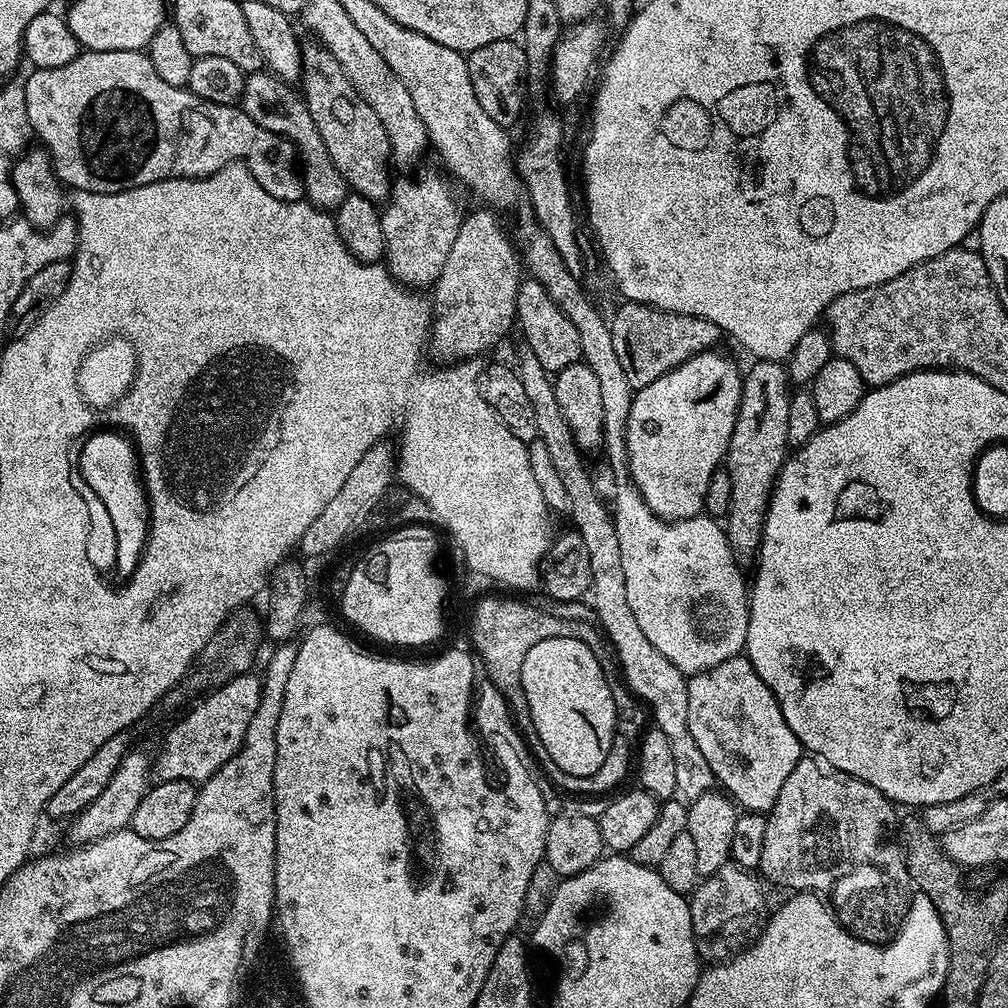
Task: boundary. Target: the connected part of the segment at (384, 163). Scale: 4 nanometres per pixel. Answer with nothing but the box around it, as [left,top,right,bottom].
[300,38,394,202]

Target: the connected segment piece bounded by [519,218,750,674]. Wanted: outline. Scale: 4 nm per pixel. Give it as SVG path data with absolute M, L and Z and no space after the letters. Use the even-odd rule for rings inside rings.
M527 218L520 224L520 240L519 243L522 245L522 264L526 269L527 275L531 279L544 287L546 294L550 294L550 298L555 302L558 307L562 310L562 314L566 314L566 318L570 318L570 322L574 322L574 330L578 330L578 338L580 339L580 355L583 363L590 366L590 370L594 370L594 375L598 377L598 383L600 392L602 394L602 426L604 427L604 443L602 445L602 453L608 459L608 464L612 467L612 476L616 479L616 505L611 505L610 513L612 515L612 521L616 527L616 533L618 534L618 550L622 553L622 574L626 577L626 602L630 606L630 610L634 610L634 619L638 621L638 627L642 629L642 634L646 634L646 639L654 646L654 650L658 650L658 654L662 654L662 658L670 658L670 662L674 662L674 666L678 666L678 670L685 674L695 674L697 672L705 672L710 670L714 666L718 666L722 662L726 662L730 658L741 655L745 651L744 643L746 642L746 634L748 633L748 606L750 603L750 584L744 576L740 573L740 566L738 563L738 557L735 552L732 551L732 547L728 542L727 531L723 527L720 528L715 519L707 514L701 514L699 516L691 516L685 520L664 520L661 516L656 516L650 510L650 506L646 506L646 502L642 498L640 491L636 489L635 484L632 483L628 474L628 447L626 446L626 422L630 418L630 406L632 405L632 398L634 390L630 386L630 382L626 382L626 373L622 370L622 365L618 362L618 353L614 351L614 338L612 337L612 325L607 319L604 320L600 317L599 312L592 306L591 302L588 301L587 296L583 290L580 289L582 286L581 281L572 274L569 270L566 270L566 265L562 258L559 257L558 250L554 248L553 242L544 233L540 225L532 218Z

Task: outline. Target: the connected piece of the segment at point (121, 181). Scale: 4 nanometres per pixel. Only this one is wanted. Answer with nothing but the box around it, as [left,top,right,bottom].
[24,50,305,202]

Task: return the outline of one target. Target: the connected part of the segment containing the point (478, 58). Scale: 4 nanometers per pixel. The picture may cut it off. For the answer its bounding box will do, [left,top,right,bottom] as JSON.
[466,39,530,130]

